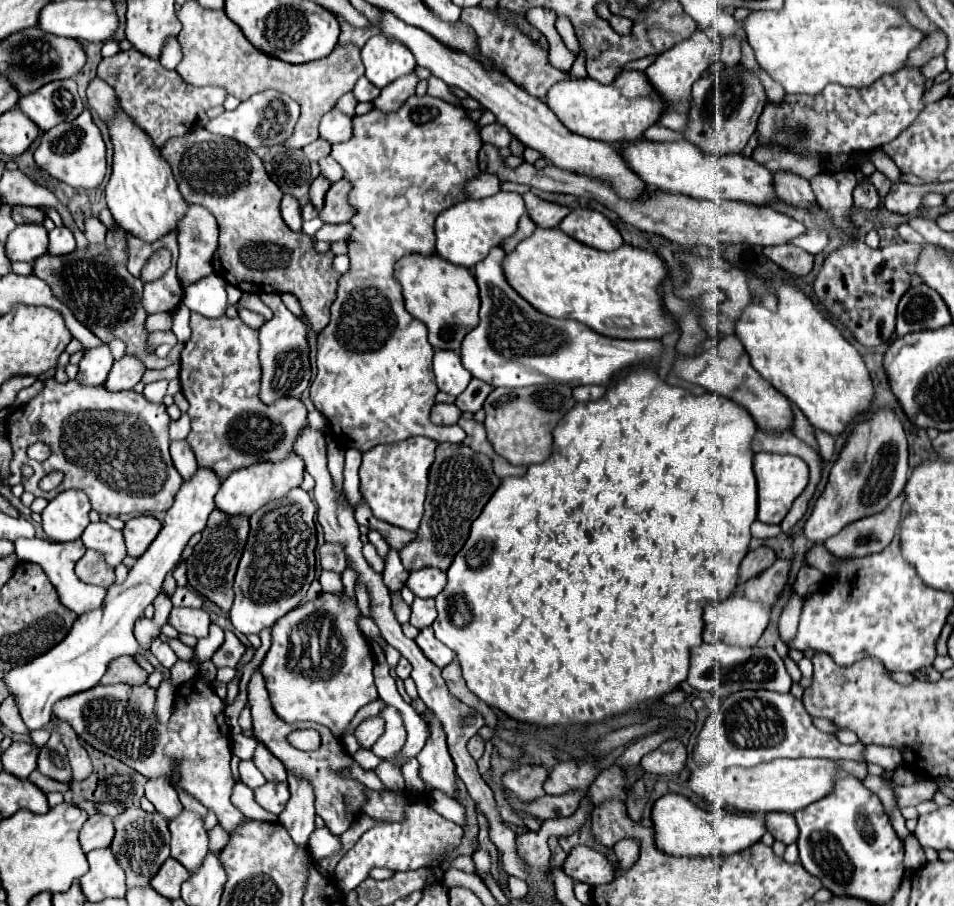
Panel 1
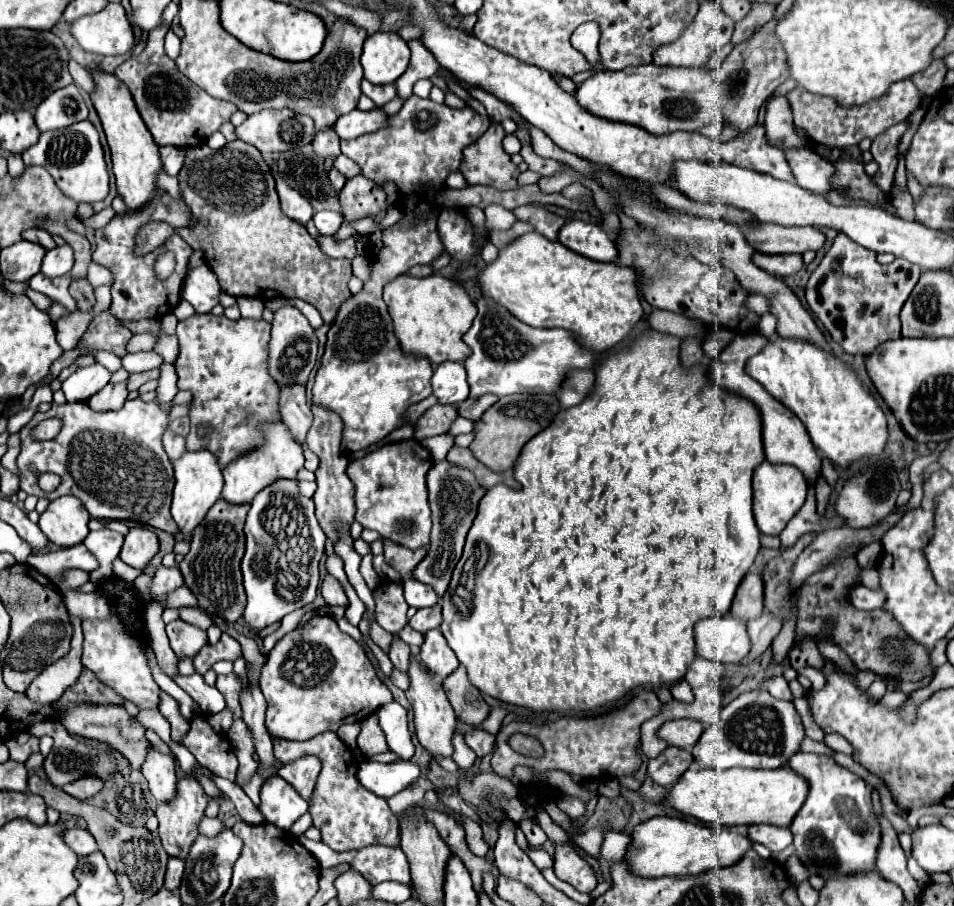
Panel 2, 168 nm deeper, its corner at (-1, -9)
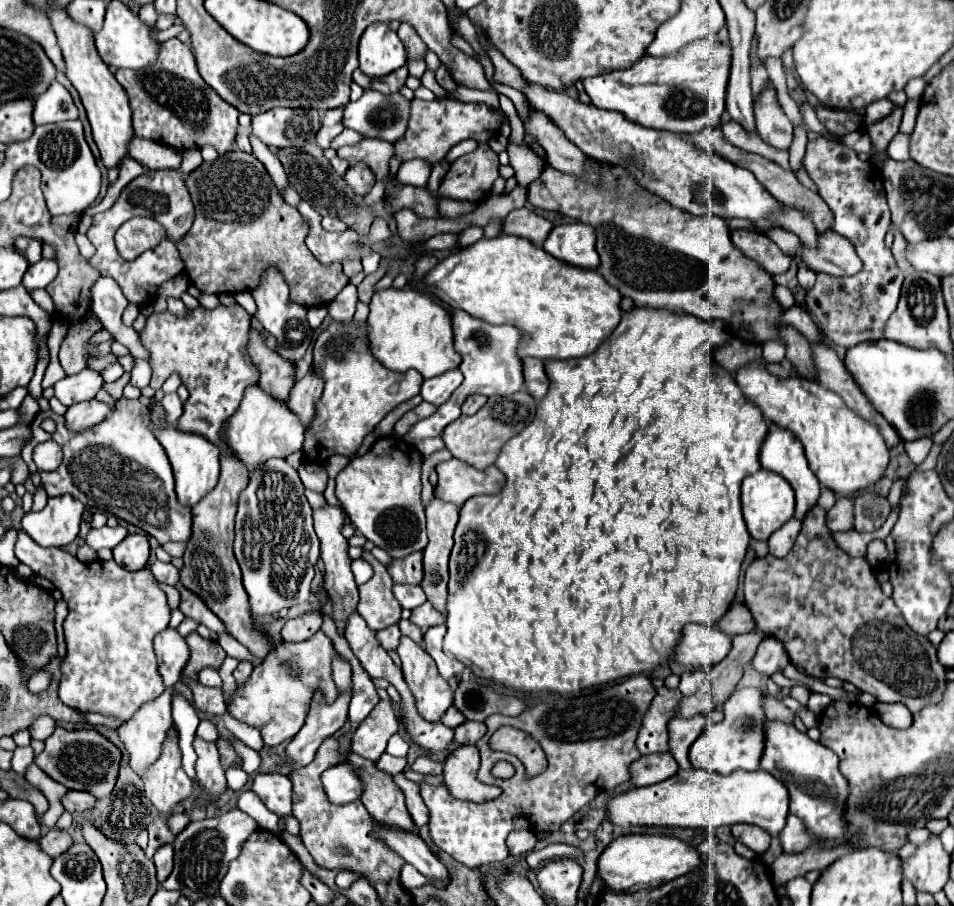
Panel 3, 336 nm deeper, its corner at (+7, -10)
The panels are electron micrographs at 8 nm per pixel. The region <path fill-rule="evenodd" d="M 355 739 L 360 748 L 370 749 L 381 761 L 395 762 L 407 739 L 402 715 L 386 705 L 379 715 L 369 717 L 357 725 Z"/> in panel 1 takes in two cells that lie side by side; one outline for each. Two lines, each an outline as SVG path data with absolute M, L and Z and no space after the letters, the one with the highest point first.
M386 705L379 711L379 715L385 721L383 735L371 747L371 751L379 756L381 761L395 762L402 751L407 739L407 731L402 715L391 705Z
M378 715L363 720L354 731L355 739L359 743L360 748L371 749L377 739L383 735L384 728L385 721Z

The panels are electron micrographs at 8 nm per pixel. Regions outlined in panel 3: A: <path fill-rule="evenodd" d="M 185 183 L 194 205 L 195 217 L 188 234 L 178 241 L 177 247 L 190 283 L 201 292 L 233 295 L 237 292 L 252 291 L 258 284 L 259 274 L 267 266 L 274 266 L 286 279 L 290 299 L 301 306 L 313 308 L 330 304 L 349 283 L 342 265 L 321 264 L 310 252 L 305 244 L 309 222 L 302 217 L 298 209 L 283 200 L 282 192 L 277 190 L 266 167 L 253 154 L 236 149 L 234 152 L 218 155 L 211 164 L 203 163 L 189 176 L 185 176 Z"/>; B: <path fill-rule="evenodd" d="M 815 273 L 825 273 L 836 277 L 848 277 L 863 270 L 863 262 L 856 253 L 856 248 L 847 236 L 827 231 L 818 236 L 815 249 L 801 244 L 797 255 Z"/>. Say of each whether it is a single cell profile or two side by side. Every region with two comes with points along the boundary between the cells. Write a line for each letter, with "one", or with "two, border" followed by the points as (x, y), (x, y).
A: one
B: one

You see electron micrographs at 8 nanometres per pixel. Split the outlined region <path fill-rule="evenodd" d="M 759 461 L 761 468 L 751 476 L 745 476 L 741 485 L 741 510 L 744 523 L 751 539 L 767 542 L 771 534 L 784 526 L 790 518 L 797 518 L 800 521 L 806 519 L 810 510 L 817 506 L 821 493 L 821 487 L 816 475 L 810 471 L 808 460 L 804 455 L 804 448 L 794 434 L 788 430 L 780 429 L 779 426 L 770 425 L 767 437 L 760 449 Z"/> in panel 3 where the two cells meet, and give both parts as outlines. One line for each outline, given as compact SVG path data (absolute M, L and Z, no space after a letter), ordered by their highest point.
M770 425L762 449L760 449L759 461L762 468L782 476L792 486L795 495L795 511L793 517L804 521L808 512L813 510L814 506L817 506L821 487L816 475L810 471L801 442L788 430L780 429L779 426Z
M760 468L751 476L745 476L741 485L741 510L751 539L767 542L771 534L784 526L795 511L795 495L792 486L782 476Z

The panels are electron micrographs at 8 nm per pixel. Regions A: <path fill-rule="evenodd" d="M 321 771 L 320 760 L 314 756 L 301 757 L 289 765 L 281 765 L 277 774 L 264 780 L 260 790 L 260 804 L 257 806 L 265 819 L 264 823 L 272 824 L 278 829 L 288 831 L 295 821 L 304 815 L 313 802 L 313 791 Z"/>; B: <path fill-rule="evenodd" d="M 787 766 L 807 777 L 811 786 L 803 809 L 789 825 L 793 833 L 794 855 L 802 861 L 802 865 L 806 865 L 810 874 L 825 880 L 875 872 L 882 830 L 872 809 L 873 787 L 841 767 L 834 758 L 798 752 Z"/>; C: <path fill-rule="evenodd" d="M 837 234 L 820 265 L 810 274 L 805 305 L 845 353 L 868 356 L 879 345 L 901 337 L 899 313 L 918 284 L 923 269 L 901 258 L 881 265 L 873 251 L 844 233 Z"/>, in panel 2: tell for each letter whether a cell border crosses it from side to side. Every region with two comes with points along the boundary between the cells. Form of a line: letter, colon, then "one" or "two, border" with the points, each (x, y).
A: two, border (277, 775), (281, 776), (309, 804)
B: one
C: one

